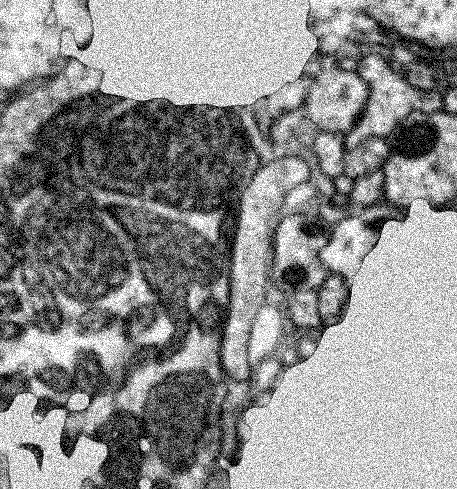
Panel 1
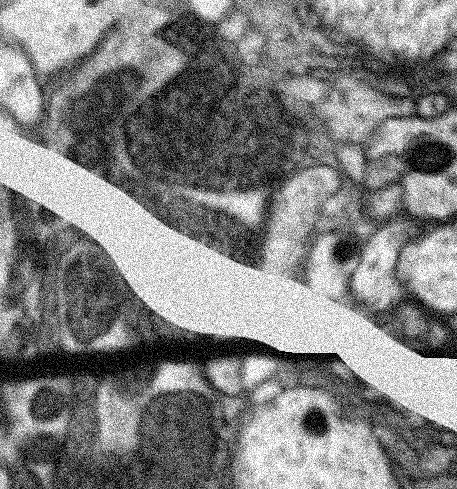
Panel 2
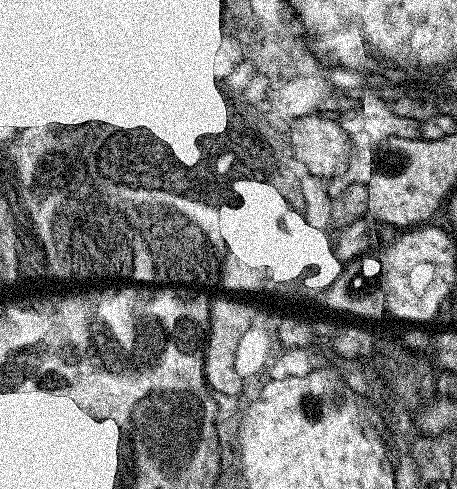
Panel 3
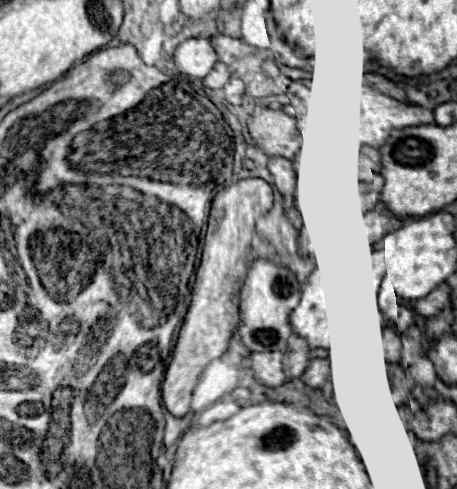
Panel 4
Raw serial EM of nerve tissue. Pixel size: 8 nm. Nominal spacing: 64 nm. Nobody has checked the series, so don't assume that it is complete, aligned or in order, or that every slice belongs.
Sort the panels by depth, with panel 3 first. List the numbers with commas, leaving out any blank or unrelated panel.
3, 1, 2, 4

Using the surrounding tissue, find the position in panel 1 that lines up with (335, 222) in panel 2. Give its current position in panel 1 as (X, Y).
(300, 207)

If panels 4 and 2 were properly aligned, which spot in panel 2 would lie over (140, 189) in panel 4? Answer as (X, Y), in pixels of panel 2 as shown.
(188, 197)

